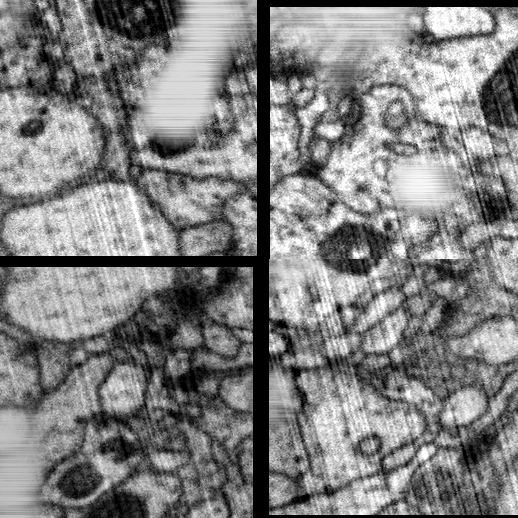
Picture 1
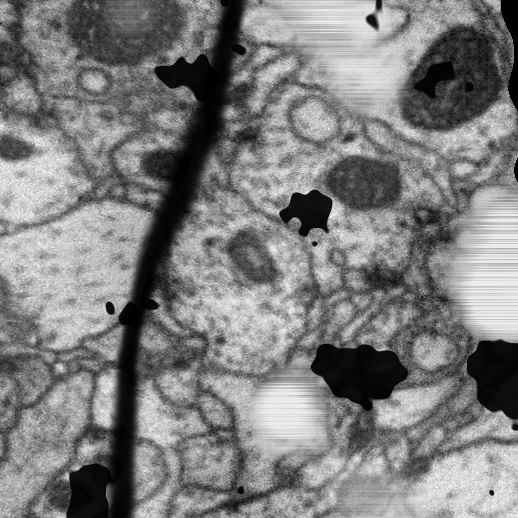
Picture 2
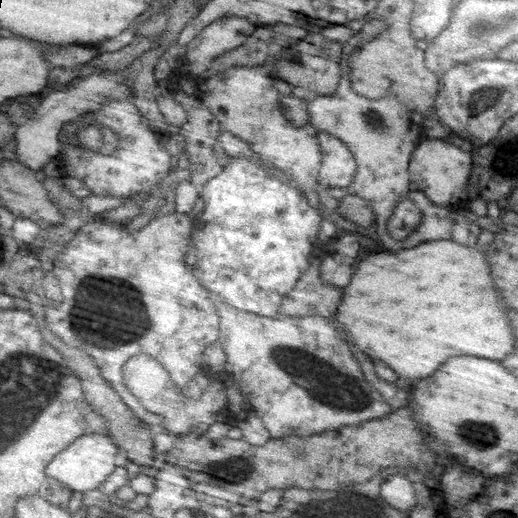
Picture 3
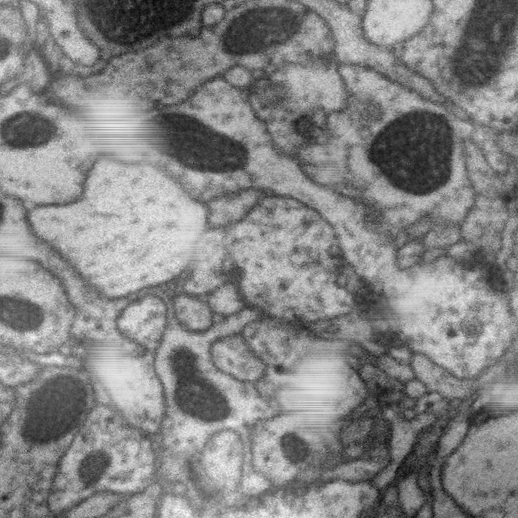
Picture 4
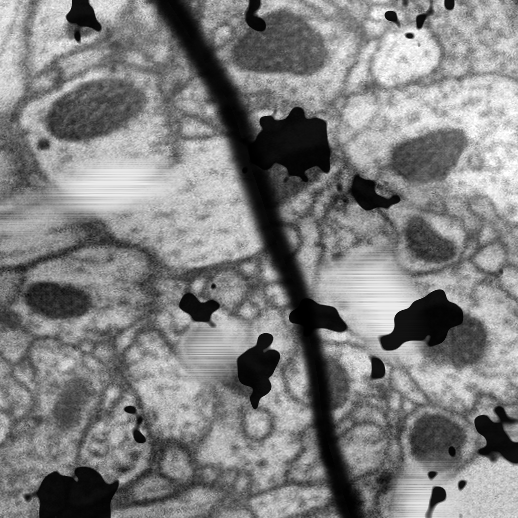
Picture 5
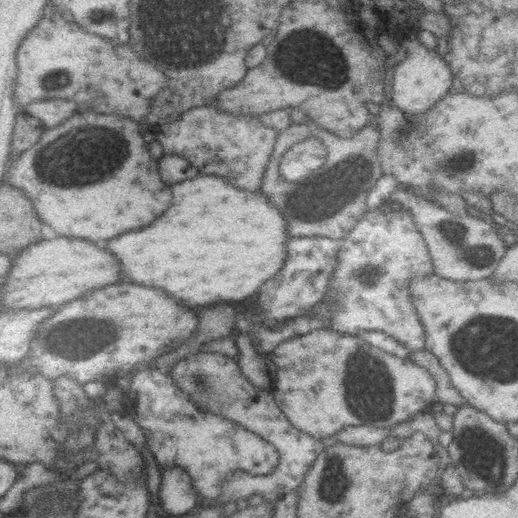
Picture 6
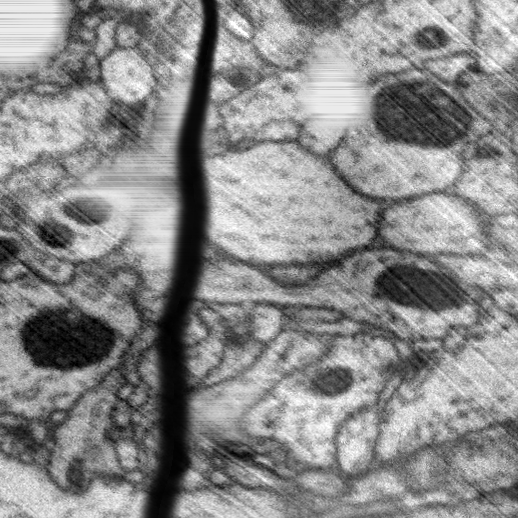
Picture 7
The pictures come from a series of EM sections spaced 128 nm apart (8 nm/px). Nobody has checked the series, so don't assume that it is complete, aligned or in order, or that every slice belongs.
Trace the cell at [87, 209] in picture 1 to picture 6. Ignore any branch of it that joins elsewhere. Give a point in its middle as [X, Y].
[215, 243]

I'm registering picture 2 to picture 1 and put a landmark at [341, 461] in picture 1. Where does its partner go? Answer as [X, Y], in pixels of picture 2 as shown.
[265, 473]

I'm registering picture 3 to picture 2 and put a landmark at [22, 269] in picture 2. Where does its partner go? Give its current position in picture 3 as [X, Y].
[503, 315]

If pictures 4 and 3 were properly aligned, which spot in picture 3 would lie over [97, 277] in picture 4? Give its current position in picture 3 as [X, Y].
[444, 274]

